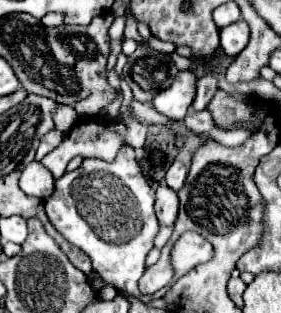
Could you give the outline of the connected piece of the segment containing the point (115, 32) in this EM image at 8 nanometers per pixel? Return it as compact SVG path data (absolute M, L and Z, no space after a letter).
M125 16L115 17L114 22L109 29L109 37L111 43L123 37L125 24L126 24Z

